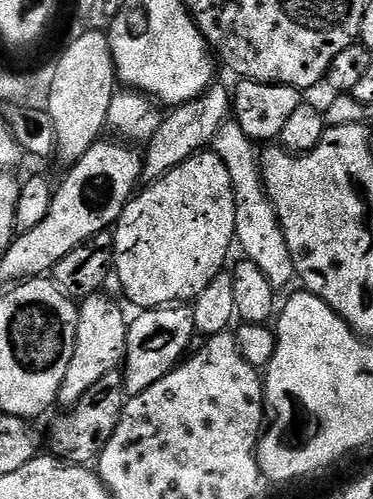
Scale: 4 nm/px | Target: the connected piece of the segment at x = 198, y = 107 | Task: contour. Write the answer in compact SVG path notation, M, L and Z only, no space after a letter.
M221 83L206 89L196 100L175 106L164 118L156 134L147 142L142 164L143 180L153 183L168 171L199 152L203 152L212 142L219 127L232 117L232 93Z

